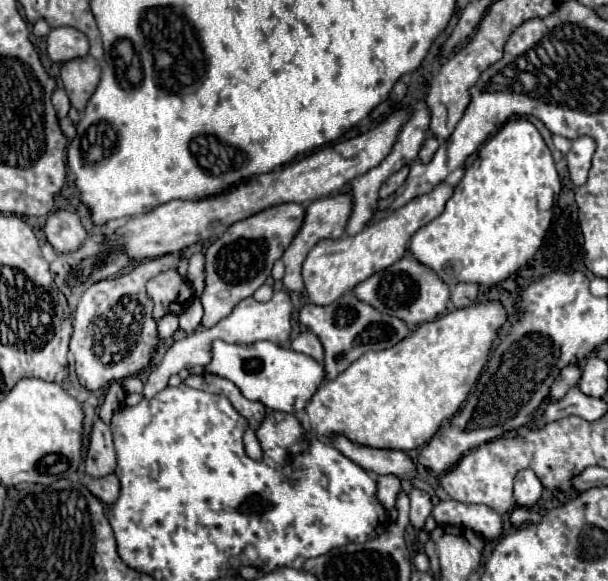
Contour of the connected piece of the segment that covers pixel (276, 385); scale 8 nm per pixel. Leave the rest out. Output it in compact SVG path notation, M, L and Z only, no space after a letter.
M213 342L213 360L207 366L207 372L231 380L241 388L243 396L265 404L273 412L297 414L305 408L307 400L315 394L319 384L325 380L325 368L311 356L299 354L291 348L277 346L273 342L253 342L247 346Z

